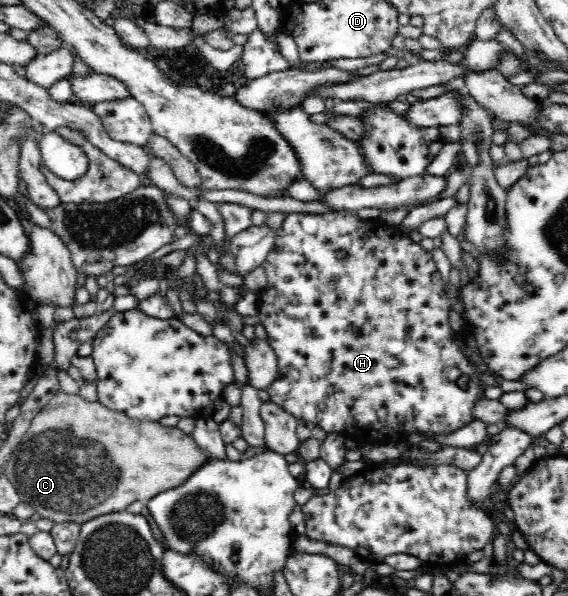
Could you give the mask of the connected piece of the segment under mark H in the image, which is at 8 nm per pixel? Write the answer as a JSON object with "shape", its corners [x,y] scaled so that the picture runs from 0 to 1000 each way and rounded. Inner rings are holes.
{"shape":[[[595,352],[590,359],[581,354],[518,354],[505,357],[504,367],[496,371],[495,383],[482,398],[482,411],[460,446],[468,456],[472,475],[461,490],[452,492],[458,507],[456,527],[468,570],[481,582],[489,606],[488,633],[468,649],[468,656],[486,680],[498,683],[528,706],[548,706],[574,727],[593,725],[607,733],[621,733],[634,747],[708,743],[718,740],[725,728],[743,728],[752,732],[750,738],[768,740],[762,732],[790,732],[836,703],[833,683],[847,633],[836,612],[815,592],[820,581],[812,581],[813,577],[799,569],[808,560],[803,552],[806,539],[796,527],[783,490],[783,473],[768,450],[761,423],[741,413],[739,406],[732,408],[725,399],[708,393],[706,381],[685,372],[678,362],[646,369],[627,362],[616,352]],[[810,629],[824,629],[827,634],[820,653],[812,653],[803,644],[803,636]]]}

